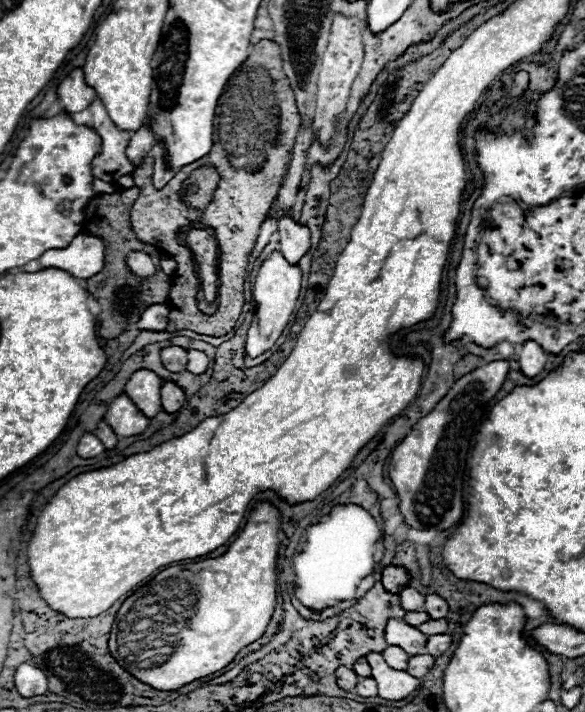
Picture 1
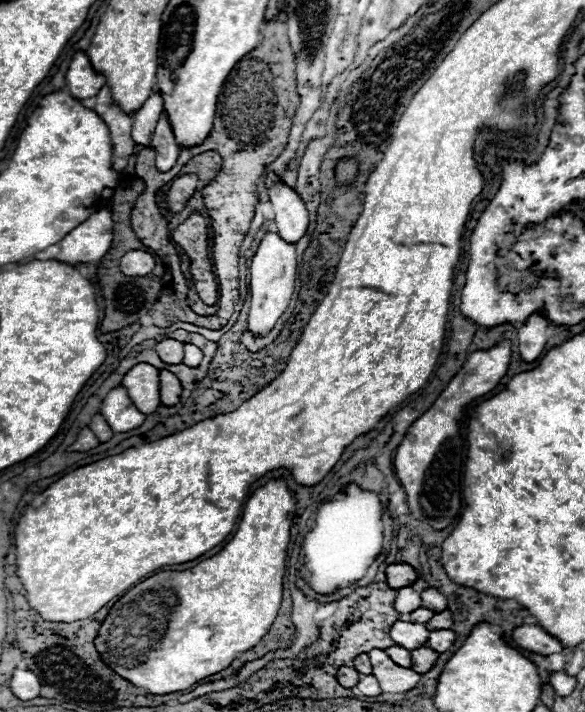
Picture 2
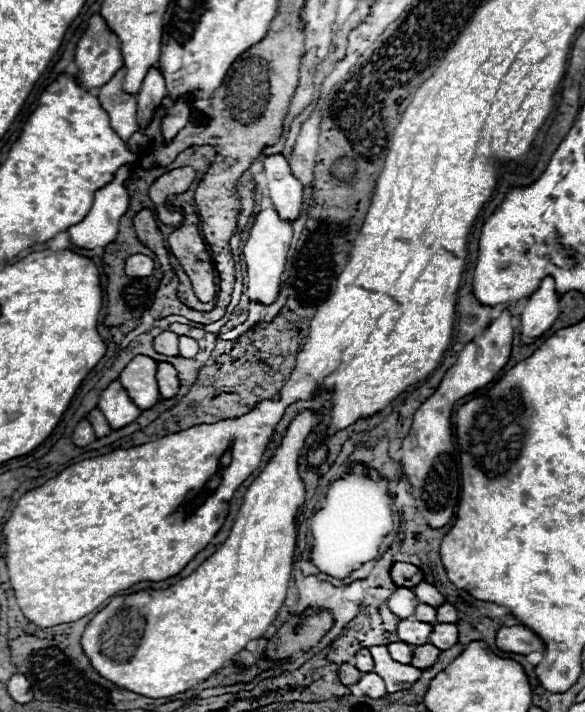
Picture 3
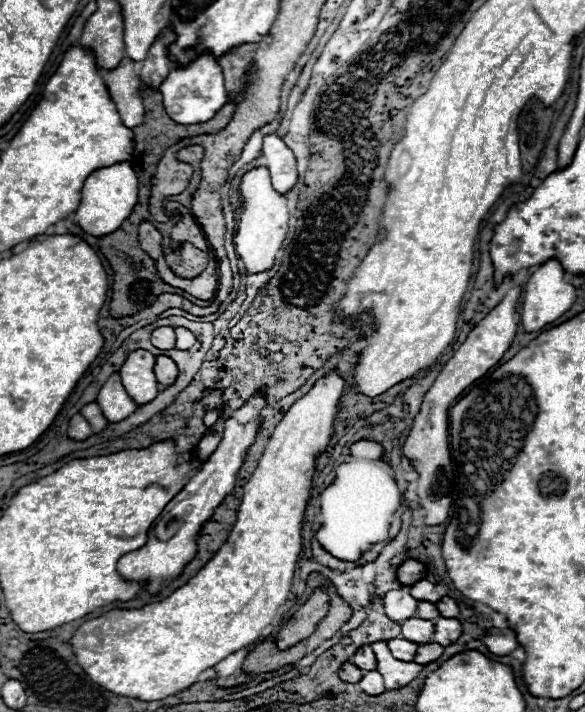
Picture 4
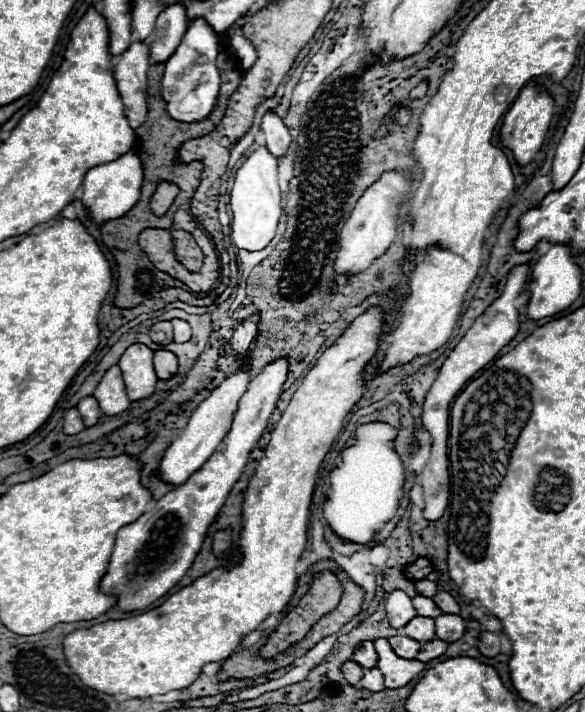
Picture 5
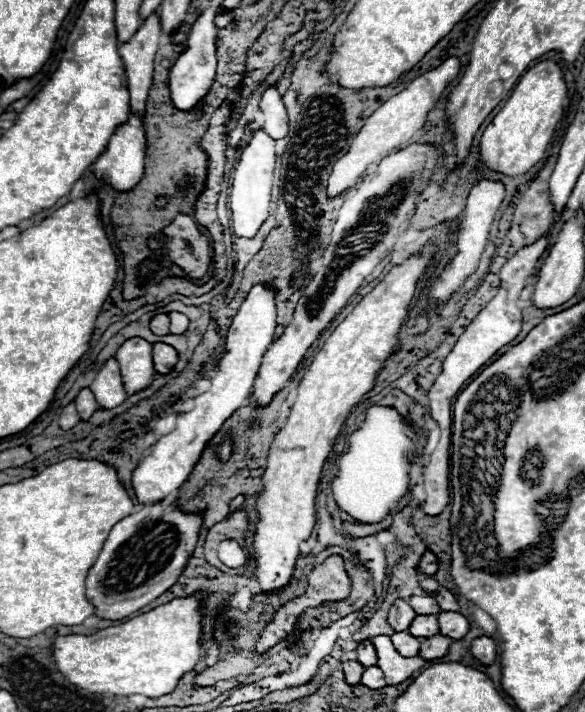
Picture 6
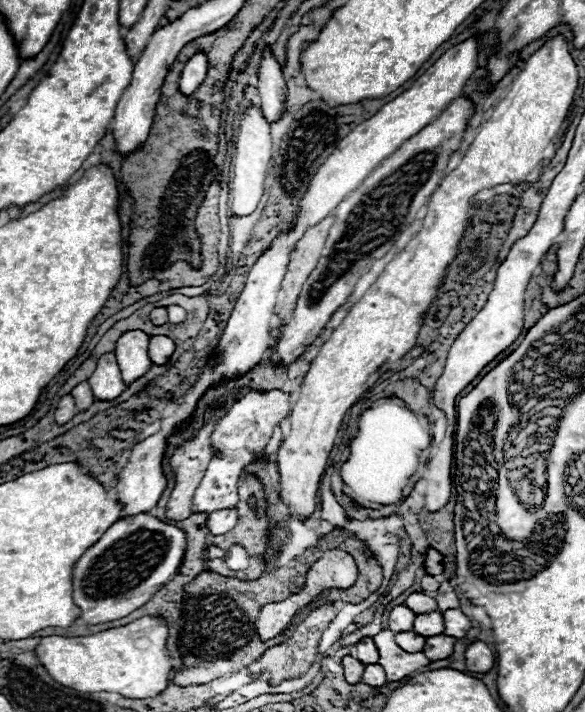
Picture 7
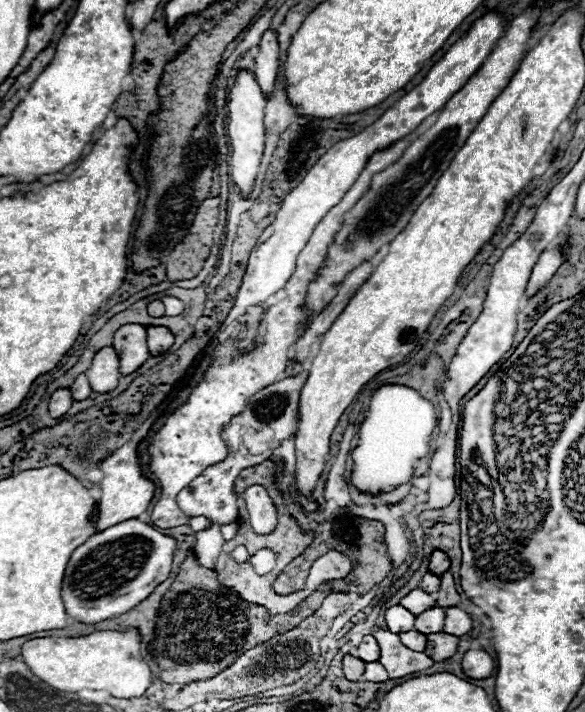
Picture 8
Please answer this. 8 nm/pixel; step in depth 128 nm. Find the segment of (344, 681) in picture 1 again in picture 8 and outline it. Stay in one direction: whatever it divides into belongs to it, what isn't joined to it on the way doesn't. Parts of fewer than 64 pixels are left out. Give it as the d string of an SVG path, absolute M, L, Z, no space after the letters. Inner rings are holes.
M346 654L346 656L344 656L344 666L342 666L342 670L344 670L344 676L346 676L346 678L350 678L350 680L356 682L356 680L360 680L362 674L364 674L364 660Z

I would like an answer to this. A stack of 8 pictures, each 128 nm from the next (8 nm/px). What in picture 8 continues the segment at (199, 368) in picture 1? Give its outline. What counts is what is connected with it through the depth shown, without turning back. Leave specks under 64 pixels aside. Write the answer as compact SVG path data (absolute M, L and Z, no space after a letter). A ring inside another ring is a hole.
M162 296L162 302L166 306L166 314L168 316L174 316L174 314L182 314L184 312L184 304L182 300L174 298L174 296Z

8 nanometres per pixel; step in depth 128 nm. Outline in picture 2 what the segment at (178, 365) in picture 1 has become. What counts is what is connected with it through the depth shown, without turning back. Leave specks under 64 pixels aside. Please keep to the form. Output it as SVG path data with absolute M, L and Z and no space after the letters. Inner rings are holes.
M164 338L156 346L158 356L168 364L180 364L182 362L182 348L184 348L184 344L178 340L172 340L172 338Z

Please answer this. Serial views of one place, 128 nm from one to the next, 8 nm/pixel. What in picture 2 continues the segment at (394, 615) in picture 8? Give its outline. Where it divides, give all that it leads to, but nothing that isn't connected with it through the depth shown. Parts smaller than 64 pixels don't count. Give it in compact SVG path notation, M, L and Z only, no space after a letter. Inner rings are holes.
M410 586L398 590L398 598L394 600L394 608L400 612L400 614L410 614L412 610L420 608L422 606L422 598L418 592L414 592Z

